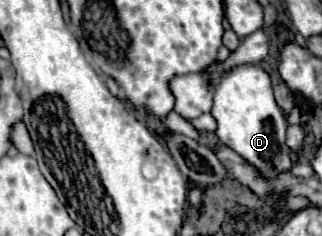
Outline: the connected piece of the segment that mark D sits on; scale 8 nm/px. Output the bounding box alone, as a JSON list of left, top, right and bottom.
[211,65,291,181]

